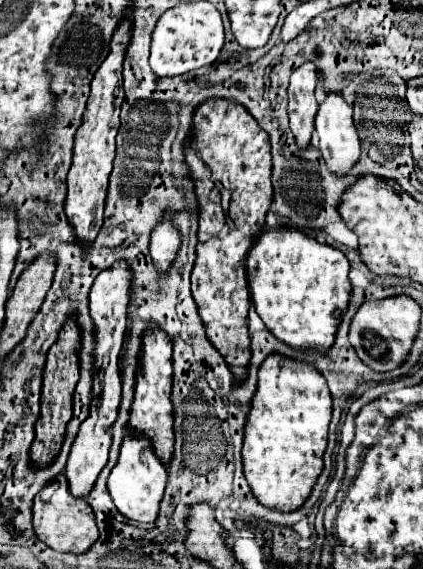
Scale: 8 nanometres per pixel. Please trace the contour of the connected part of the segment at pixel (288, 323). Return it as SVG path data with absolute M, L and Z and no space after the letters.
M296 228L264 230L260 240L254 242L248 254L248 284L256 312L266 324L266 328L280 342L288 344L294 350L314 350L320 354L326 354L330 350L330 346L334 344L336 330L350 302L352 286L348 280L348 272L350 264L340 250L326 244L318 244L312 236L306 236Z

